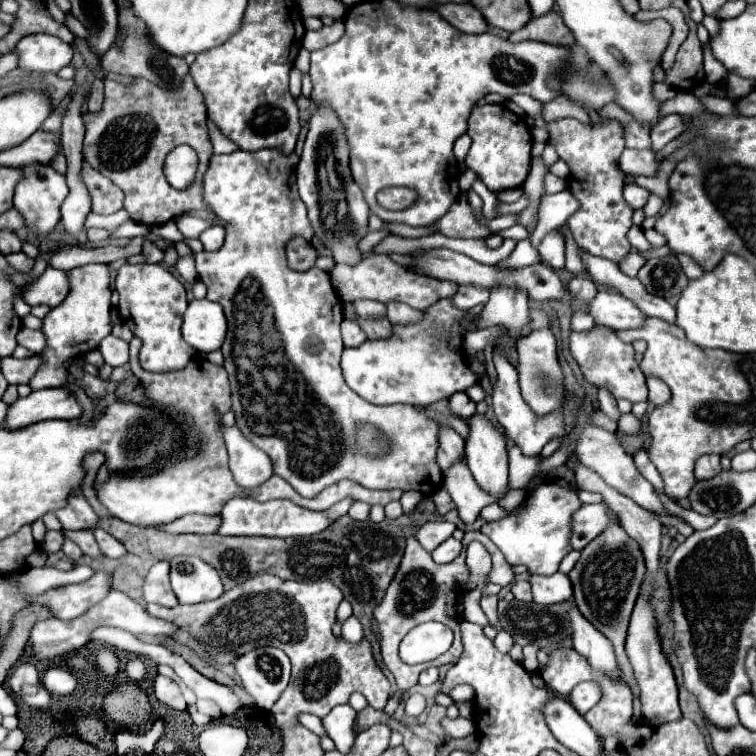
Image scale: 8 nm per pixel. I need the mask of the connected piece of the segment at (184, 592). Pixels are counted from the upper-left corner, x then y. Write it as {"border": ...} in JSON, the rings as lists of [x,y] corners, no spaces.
{"border":[[[174,556],[170,560],[170,582],[180,604],[216,600],[224,592],[216,568],[196,556]]]}

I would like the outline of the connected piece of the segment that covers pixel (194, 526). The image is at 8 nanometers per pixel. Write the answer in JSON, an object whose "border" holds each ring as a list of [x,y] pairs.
{"border":[[[188,514],[182,516],[170,524],[164,526],[156,526],[162,532],[168,534],[212,534],[216,532],[220,526],[220,518],[218,516],[200,516],[200,514]]]}

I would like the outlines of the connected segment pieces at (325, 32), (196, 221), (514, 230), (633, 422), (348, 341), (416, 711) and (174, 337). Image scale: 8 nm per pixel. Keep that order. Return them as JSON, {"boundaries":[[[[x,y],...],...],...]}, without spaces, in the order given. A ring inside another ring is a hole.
{"boundaries":[[[[334,22],[332,26],[324,26],[324,28],[316,30],[316,32],[306,32],[302,46],[308,52],[314,52],[314,50],[320,50],[320,48],[336,42],[342,34],[344,34],[344,24],[342,22]]],[[[180,216],[176,220],[176,226],[184,238],[198,238],[204,228],[210,228],[212,225],[214,224],[210,220],[196,218],[196,216]]],[[[516,224],[510,228],[503,229],[499,232],[499,234],[504,239],[510,238],[517,241],[526,239],[529,236],[526,227],[519,224]]],[[[622,414],[620,422],[618,422],[618,430],[626,432],[626,434],[638,434],[641,429],[641,421],[634,414]]],[[[344,320],[340,330],[342,330],[344,346],[360,346],[366,340],[364,330],[360,330],[360,326],[354,320]]],[[[417,694],[412,695],[405,704],[405,712],[408,716],[417,716],[425,709],[425,702],[417,702]]],[[[126,262],[116,276],[116,290],[120,294],[118,312],[126,316],[126,326],[142,340],[140,348],[140,364],[144,370],[150,372],[168,372],[168,370],[180,370],[184,368],[190,358],[194,358],[198,352],[188,346],[180,334],[184,310],[188,306],[186,302],[186,290],[182,282],[162,268],[160,264],[130,264]]]]}

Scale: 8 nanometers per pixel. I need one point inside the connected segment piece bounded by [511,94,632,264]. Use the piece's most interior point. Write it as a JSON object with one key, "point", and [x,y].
{"point":[599,227]}

